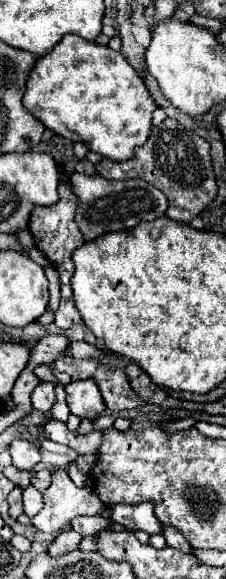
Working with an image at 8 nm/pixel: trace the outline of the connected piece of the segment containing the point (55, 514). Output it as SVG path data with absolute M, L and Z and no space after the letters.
M66 469L52 473L52 483L44 493L42 511L32 517L32 525L42 533L62 531L74 517L100 515L104 511L102 501L92 489L76 487Z

